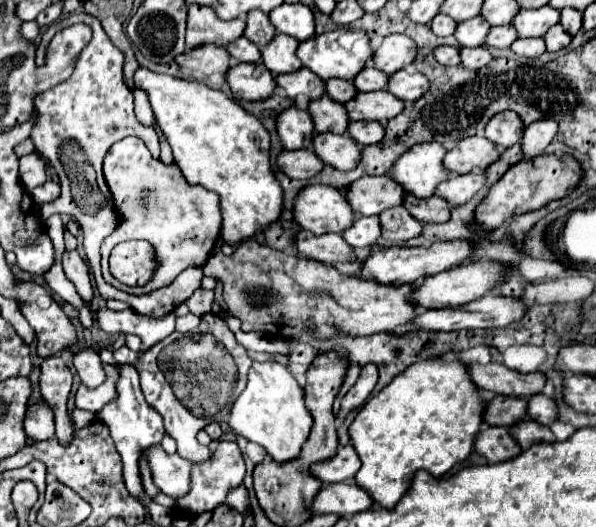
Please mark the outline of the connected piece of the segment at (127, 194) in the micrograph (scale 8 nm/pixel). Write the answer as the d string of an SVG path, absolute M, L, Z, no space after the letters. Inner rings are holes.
M127 137L111 145L103 161L103 175L117 213L117 229L101 243L101 267L107 283L123 291L143 295L169 285L187 267L203 265L209 259L221 235L217 193L199 185L189 185L175 163L165 165L161 159L153 159L145 143L137 137ZM123 239L145 239L155 249L157 269L153 271L151 281L143 287L123 287L123 283L117 283L109 273L109 253Z

